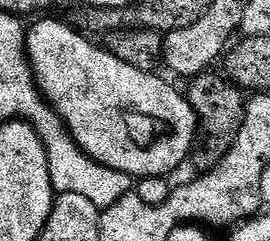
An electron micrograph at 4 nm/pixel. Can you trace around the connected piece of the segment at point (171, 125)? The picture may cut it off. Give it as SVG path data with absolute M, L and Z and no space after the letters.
M37 21L32 26L28 26L25 35L25 55L29 58L29 67L33 71L33 76L40 89L42 97L52 105L54 112L65 123L73 142L81 149L91 160L97 161L107 169L114 169L120 173L125 173L128 177L140 179L143 177L165 177L169 175L172 169L177 169L181 164L190 160L193 152L193 141L197 138L197 116L193 108L189 105L189 98L184 92L181 93L177 89L172 89L163 78L157 77L156 72L144 73L135 67L131 67L127 63L123 63L123 59L115 59L115 55L111 55L100 44L92 45L90 38L86 34L78 31L72 24L64 25L61 21Z

